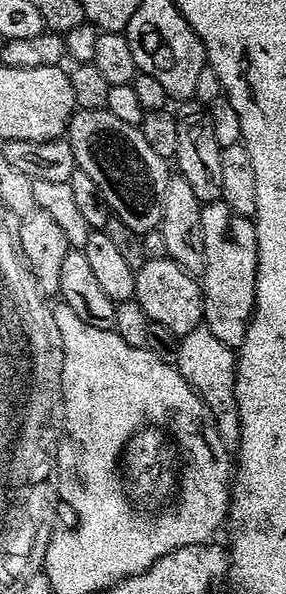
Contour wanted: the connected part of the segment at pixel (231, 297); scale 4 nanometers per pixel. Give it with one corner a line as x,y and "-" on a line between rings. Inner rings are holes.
222,203
203,204
198,211
198,243
202,250
200,290
202,295
202,320
208,331
222,345
236,347
246,337
246,327
253,308
252,261
246,258
246,249
238,242
230,226
231,213

